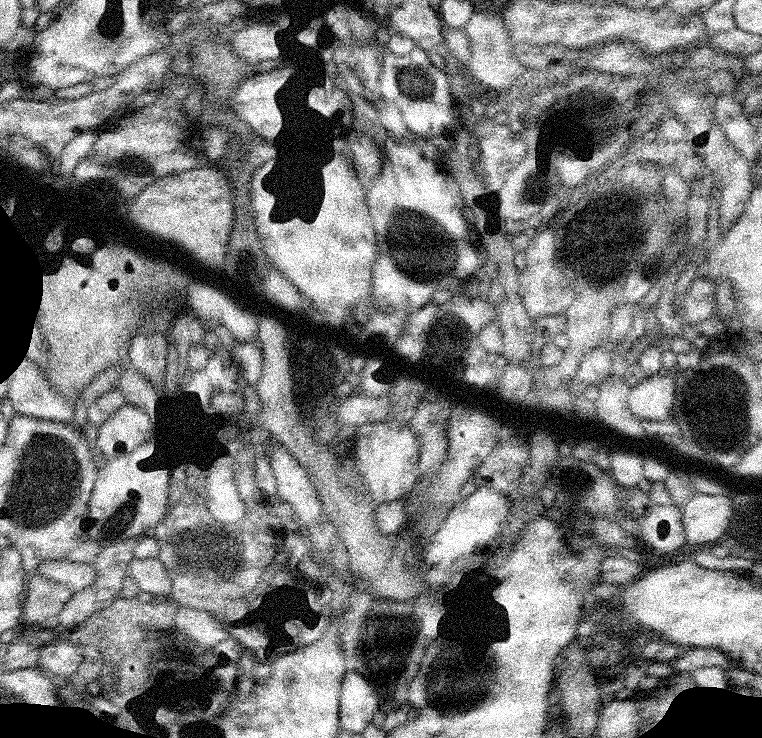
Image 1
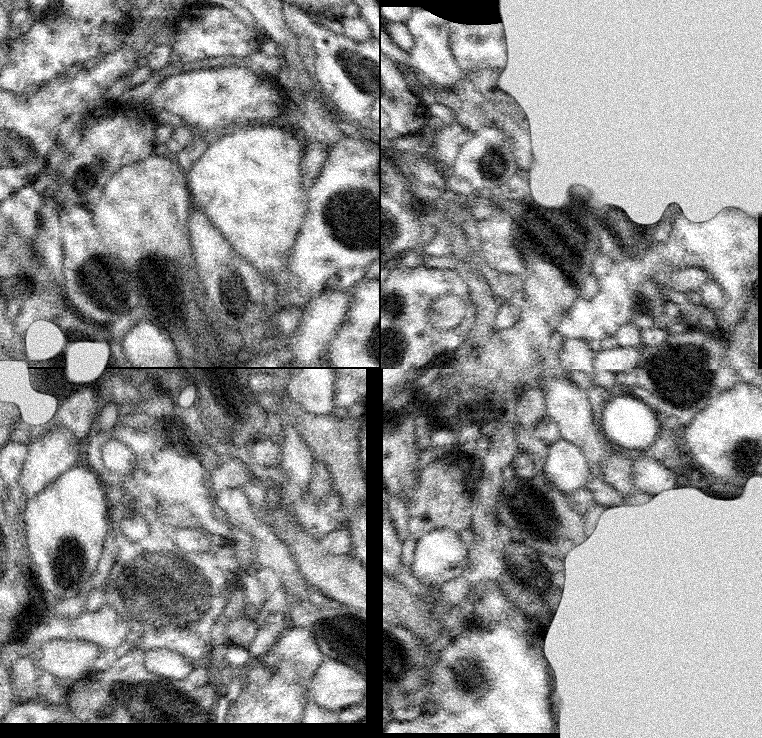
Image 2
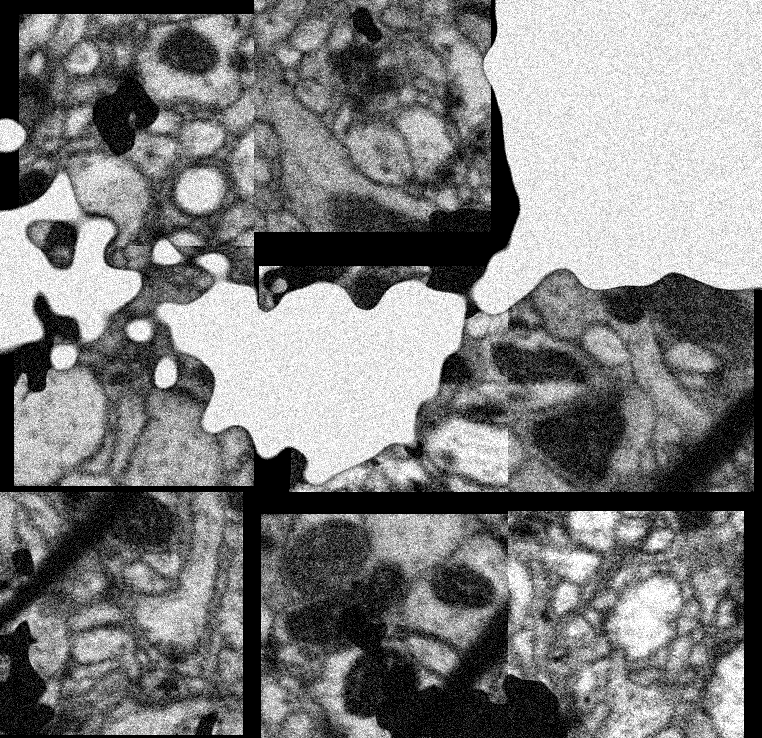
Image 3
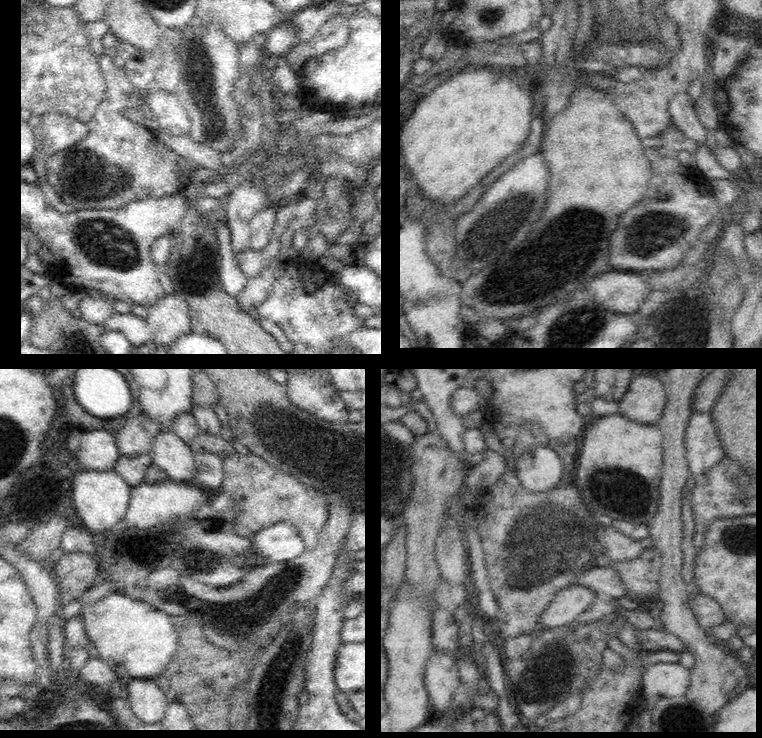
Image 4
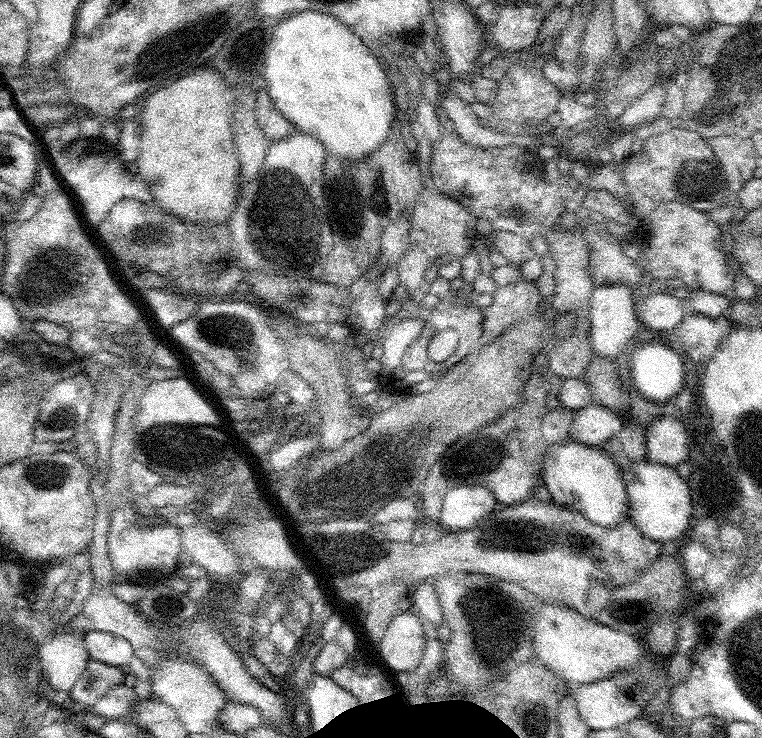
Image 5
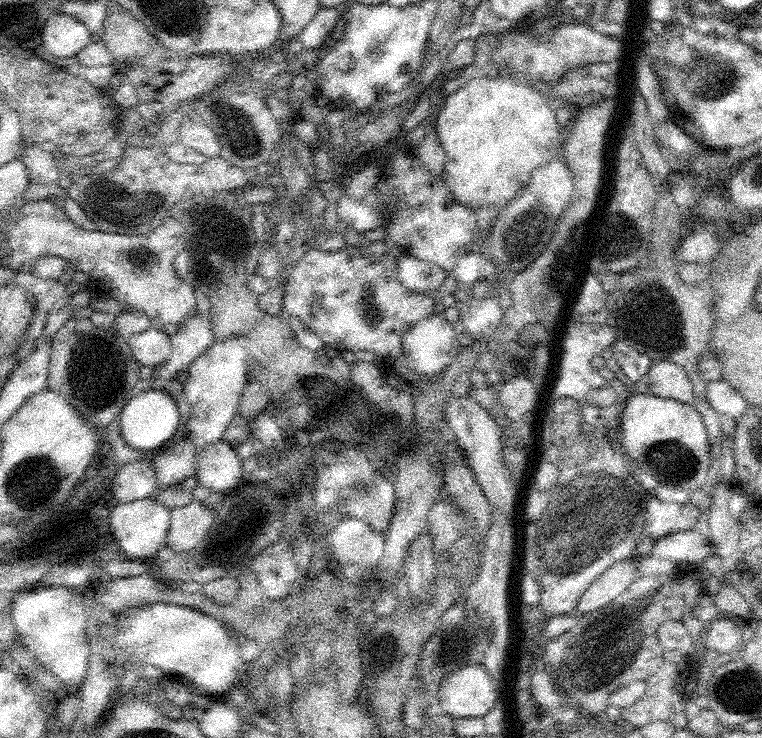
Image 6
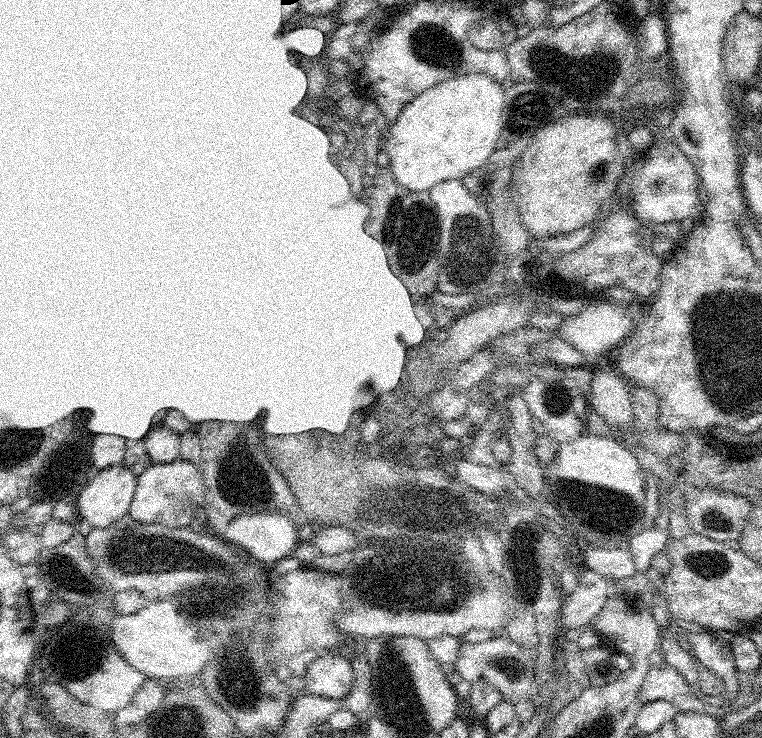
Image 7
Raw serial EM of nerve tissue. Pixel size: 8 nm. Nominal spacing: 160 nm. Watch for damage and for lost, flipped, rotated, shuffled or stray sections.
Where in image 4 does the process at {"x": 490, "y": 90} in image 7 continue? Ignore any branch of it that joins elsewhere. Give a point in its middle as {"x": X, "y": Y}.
{"x": 471, "y": 123}

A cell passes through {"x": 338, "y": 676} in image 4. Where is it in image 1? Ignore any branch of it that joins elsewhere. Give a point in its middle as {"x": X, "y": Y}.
{"x": 358, "y": 703}

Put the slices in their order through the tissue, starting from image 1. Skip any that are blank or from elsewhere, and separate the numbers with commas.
1, 2, 6, 4, 3, 5, 7

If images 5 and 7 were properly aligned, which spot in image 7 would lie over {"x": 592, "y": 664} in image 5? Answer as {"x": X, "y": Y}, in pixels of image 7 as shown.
{"x": 125, "y": 652}

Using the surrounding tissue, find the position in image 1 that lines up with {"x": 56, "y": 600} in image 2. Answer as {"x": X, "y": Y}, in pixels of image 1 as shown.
{"x": 103, "y": 535}

